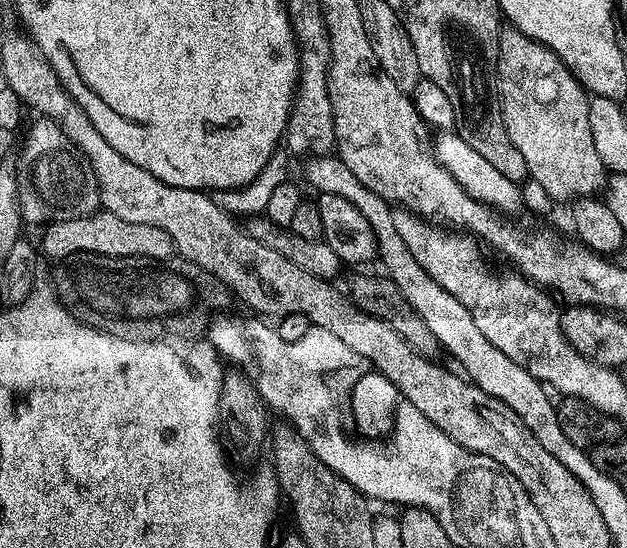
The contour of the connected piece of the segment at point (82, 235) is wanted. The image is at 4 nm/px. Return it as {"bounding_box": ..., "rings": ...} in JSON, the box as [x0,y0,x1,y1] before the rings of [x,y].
{"bounding_box":[42,210,176,262],"rings":[[[96,210],[90,216],[48,224],[42,232],[42,255],[44,252],[45,255],[52,256],[52,261],[55,262],[62,262],[76,254],[120,256],[160,262],[170,261],[176,255],[173,238],[169,238],[169,234],[161,230],[161,226],[141,226],[141,222],[125,222],[125,218],[117,218],[117,214],[106,210]]]}

